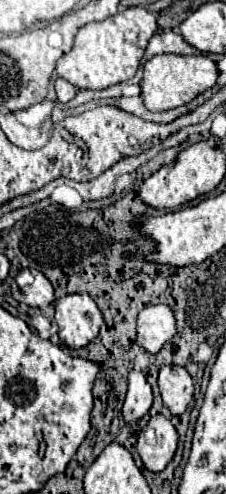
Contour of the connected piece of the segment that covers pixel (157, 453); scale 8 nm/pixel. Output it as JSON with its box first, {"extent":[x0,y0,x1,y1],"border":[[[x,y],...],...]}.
{"extent":[138,415,178,473],"border":[[[164,415],[150,417],[148,425],[138,433],[138,453],[148,471],[160,473],[172,461],[178,445],[178,433]]]}

